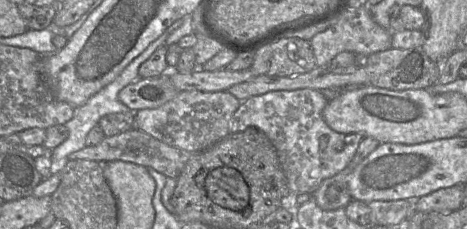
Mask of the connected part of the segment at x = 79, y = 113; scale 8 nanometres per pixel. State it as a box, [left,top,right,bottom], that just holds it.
[51,18,183,174]

